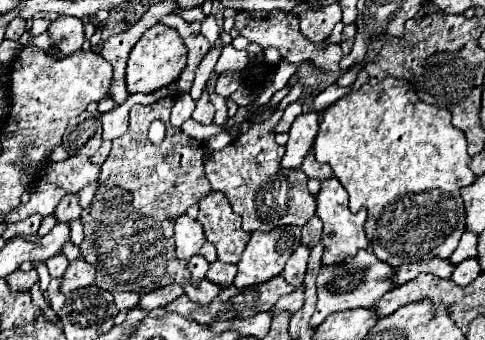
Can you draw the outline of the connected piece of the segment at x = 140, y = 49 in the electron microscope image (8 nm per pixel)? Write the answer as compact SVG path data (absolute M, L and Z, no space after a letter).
M156 23L140 37L140 41L130 51L126 67L128 93L152 93L164 85L170 85L174 79L178 79L184 67L186 67L186 45L182 37L178 35L176 29Z

